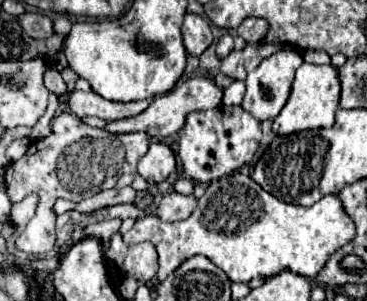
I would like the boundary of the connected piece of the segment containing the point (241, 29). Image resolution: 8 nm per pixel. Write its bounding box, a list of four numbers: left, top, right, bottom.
[237,17,269,43]

